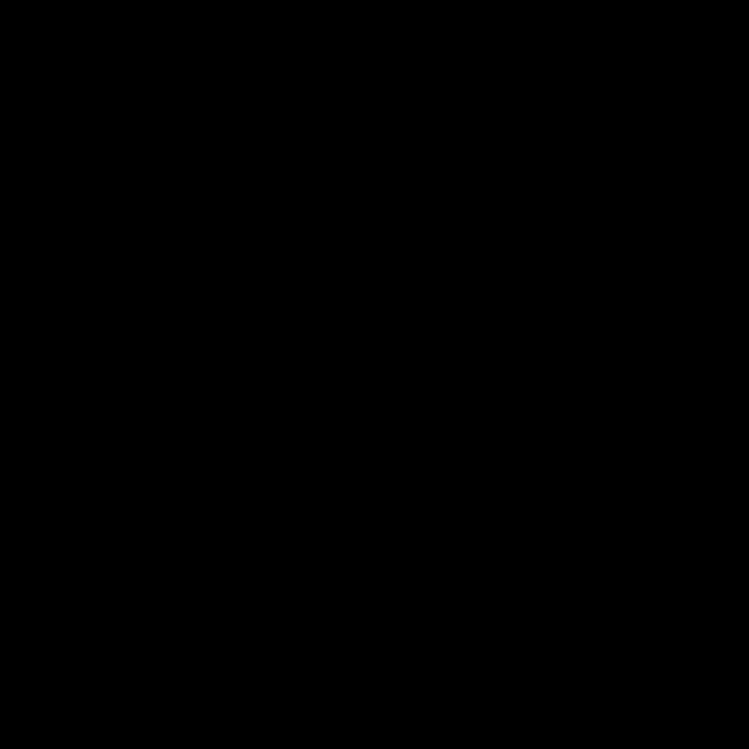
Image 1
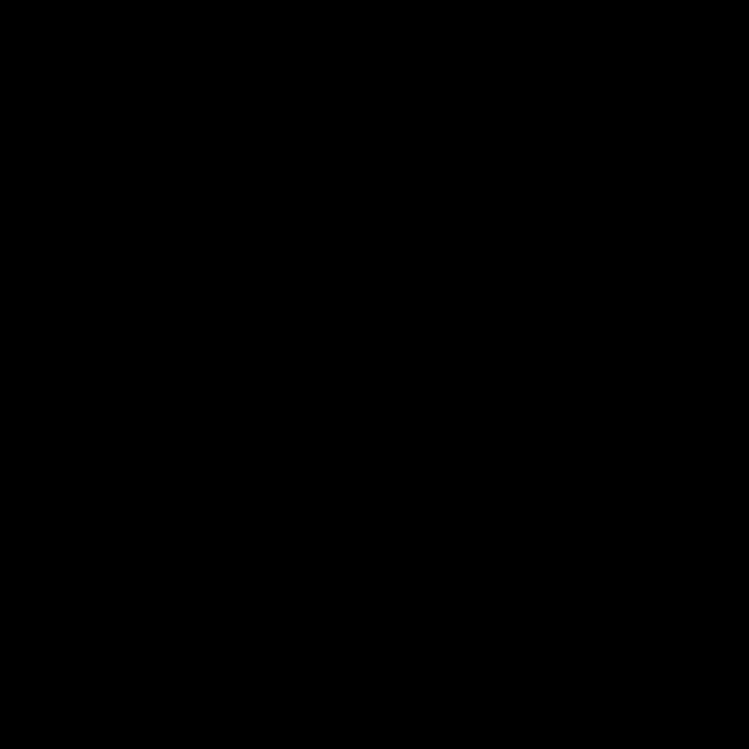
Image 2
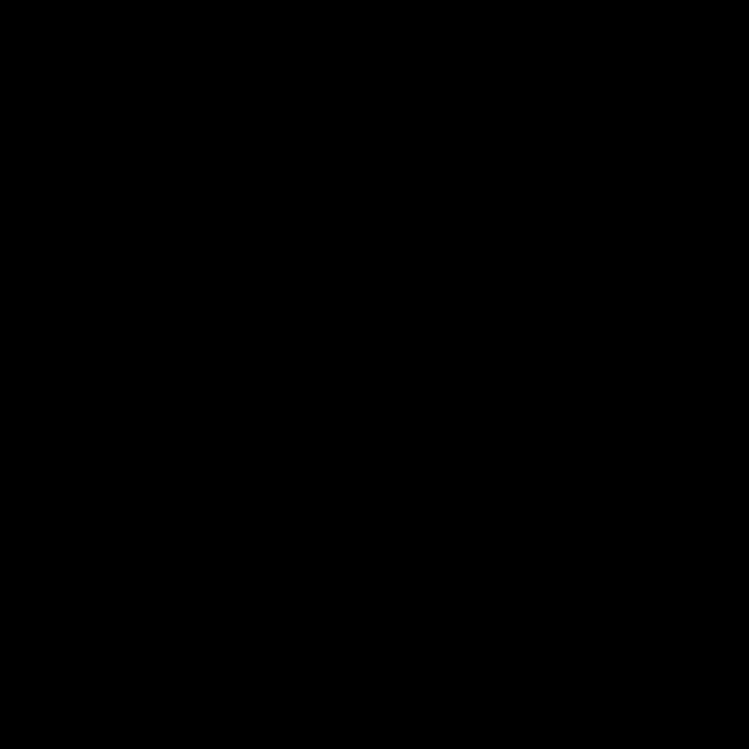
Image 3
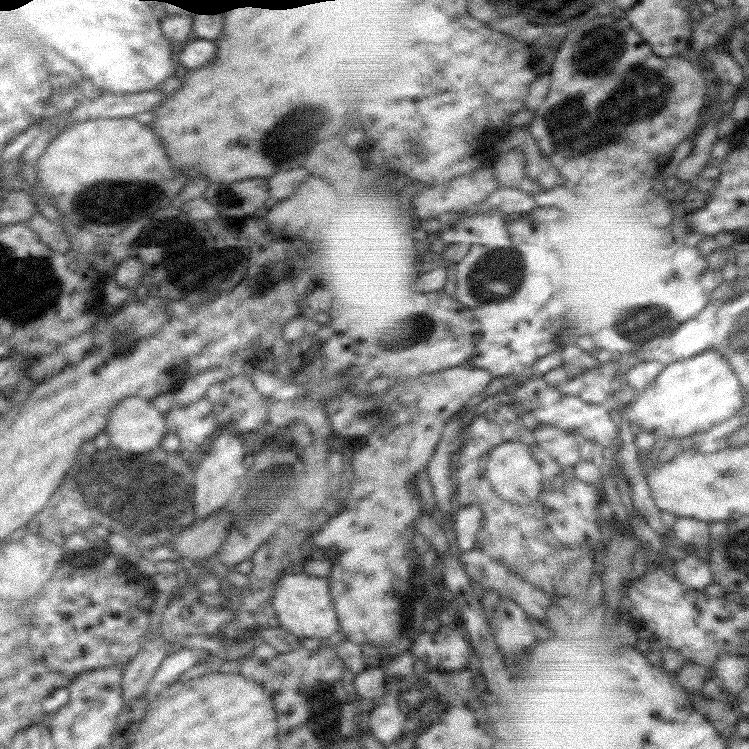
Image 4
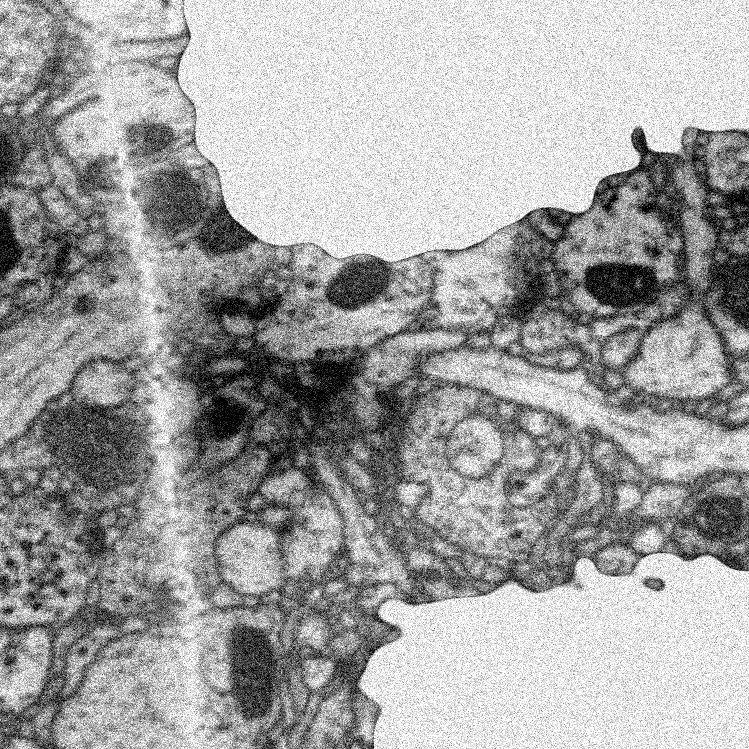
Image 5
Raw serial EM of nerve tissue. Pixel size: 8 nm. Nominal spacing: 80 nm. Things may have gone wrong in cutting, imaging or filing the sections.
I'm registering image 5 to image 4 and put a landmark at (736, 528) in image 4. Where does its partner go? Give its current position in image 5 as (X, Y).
(706, 494)

